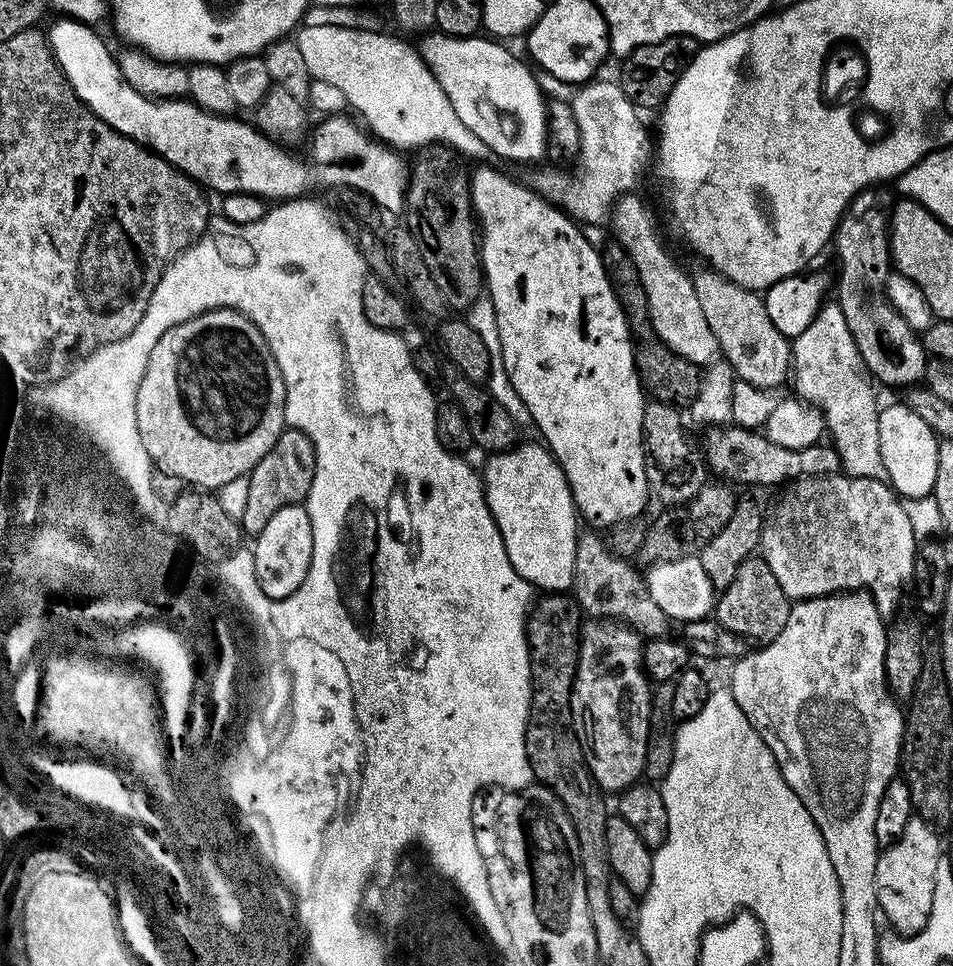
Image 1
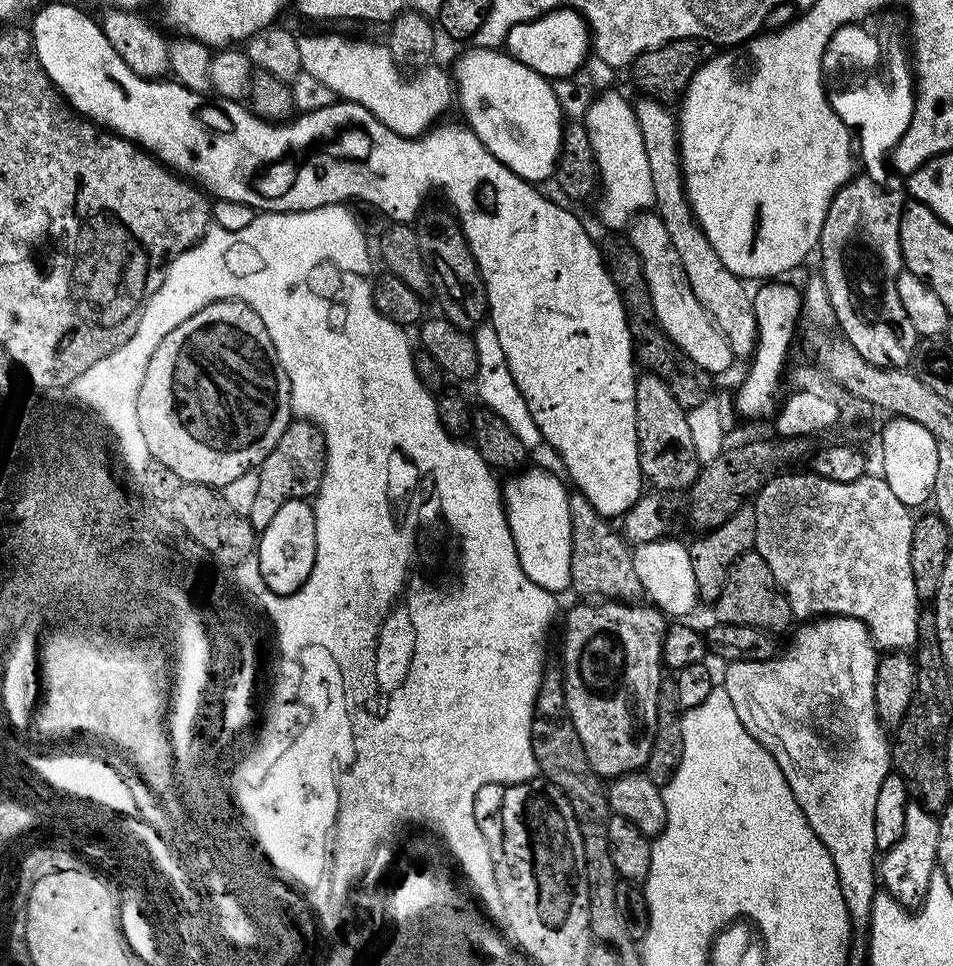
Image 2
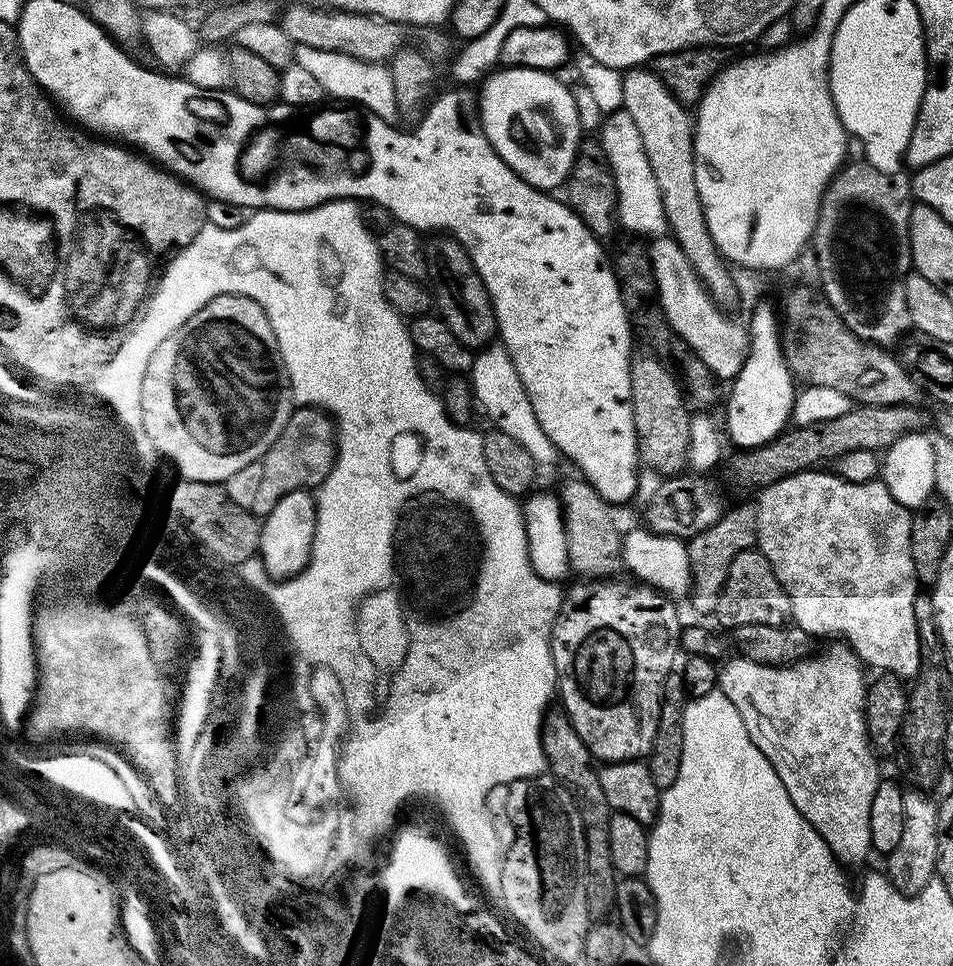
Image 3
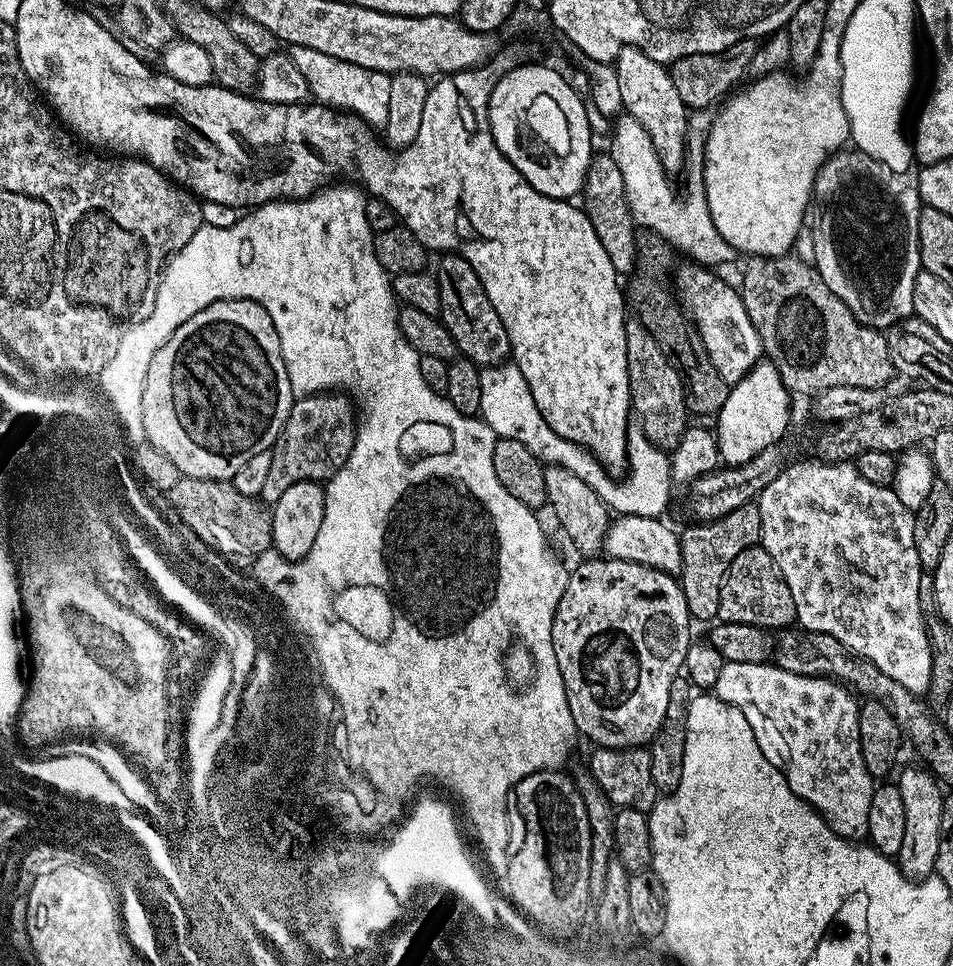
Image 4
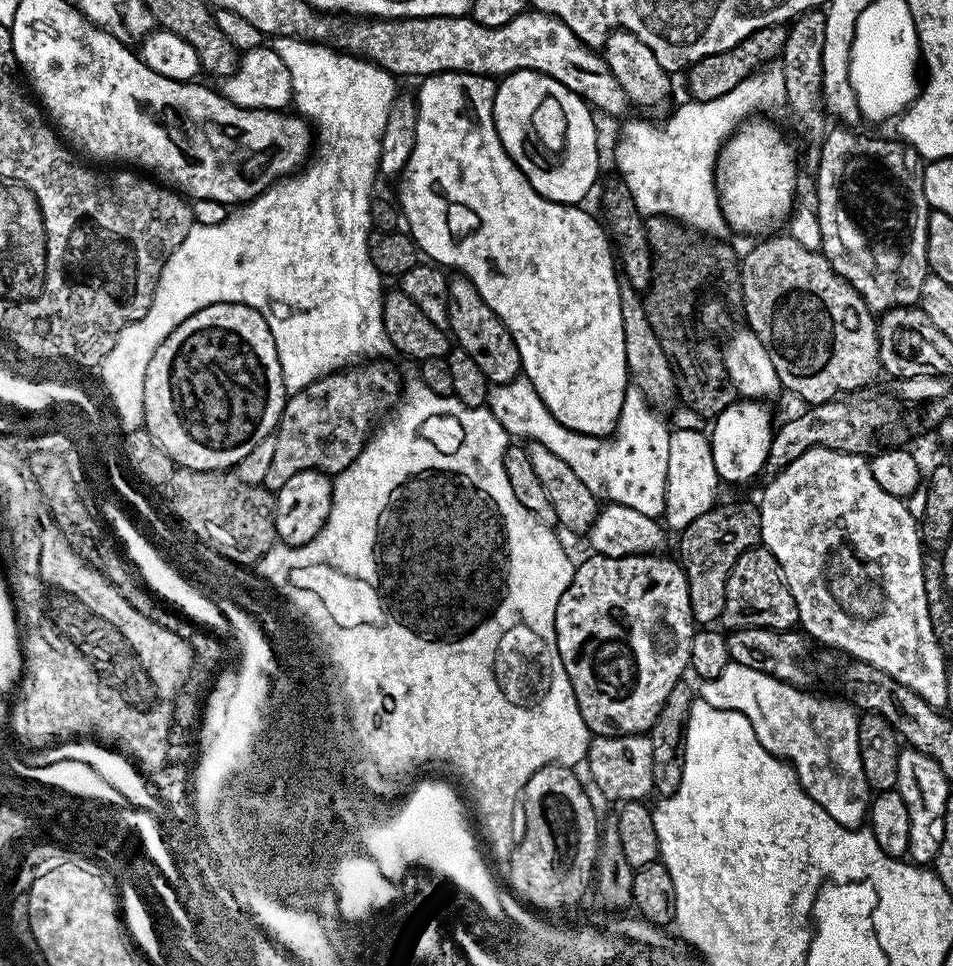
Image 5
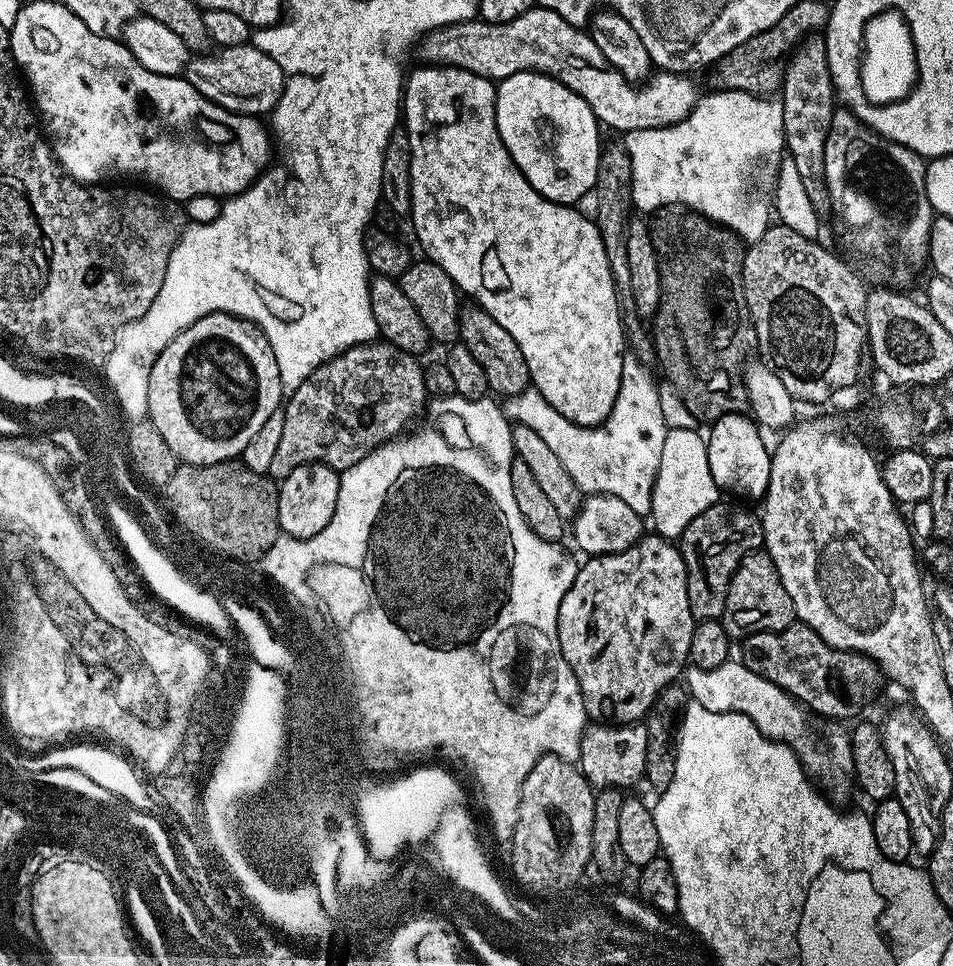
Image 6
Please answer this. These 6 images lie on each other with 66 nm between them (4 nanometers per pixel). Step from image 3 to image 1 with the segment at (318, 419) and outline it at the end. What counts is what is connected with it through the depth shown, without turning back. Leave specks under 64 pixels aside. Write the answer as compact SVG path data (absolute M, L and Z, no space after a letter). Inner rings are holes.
M285 427L284 433L278 438L276 445L254 466L254 470L247 475L250 482L250 491L246 501L246 510L242 513L242 518L238 522L243 535L254 538L262 534L266 522L282 510L282 506L291 504L304 504L308 499L310 482L312 481L312 471L316 465L316 455L314 446L306 434L297 428Z

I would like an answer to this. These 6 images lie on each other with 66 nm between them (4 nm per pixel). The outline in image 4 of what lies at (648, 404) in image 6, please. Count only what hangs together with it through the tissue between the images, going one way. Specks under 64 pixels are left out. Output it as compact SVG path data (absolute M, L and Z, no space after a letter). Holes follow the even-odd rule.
M505 362L493 368L480 368L480 381L482 406L478 415L486 422L486 426L490 426L490 430L494 430L497 438L522 442L522 446L526 446L526 450L530 450L530 454L538 457L545 466L566 466L566 470L582 478L582 482L586 482L586 486L590 486L598 498L605 500L613 513L657 518L665 515L663 512L668 508L668 499L674 489L672 462L669 453L653 444L643 428L629 427L626 475L623 478L613 478L587 448L562 438L562 434L554 434L554 430L546 426L546 418L542 418L538 402L534 402L534 394L530 394L530 386L526 386L526 378L522 378L522 370L518 370L516 364Z

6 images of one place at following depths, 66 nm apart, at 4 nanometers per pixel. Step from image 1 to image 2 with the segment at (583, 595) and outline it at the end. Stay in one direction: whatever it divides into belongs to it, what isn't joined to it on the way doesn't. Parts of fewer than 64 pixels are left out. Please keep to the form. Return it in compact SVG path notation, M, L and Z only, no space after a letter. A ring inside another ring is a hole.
M572 494L568 497L570 522L572 523L572 557L570 558L570 578L572 588L580 591L584 598L597 601L619 600L636 602L644 596L642 582L634 570L632 552L621 533L611 528L609 521L590 506L585 496Z

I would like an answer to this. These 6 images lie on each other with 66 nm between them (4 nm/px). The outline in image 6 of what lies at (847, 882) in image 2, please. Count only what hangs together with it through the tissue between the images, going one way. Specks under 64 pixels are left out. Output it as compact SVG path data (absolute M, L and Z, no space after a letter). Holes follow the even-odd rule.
M729 658L722 666L714 666L714 670L689 667L686 672L686 691L695 703L706 706L706 710L737 712L748 716L764 736L788 745L804 765L805 772L829 797L840 801L854 792L852 737L845 725L828 722L819 732L814 725L808 724L809 709L774 682L751 672L739 659Z

